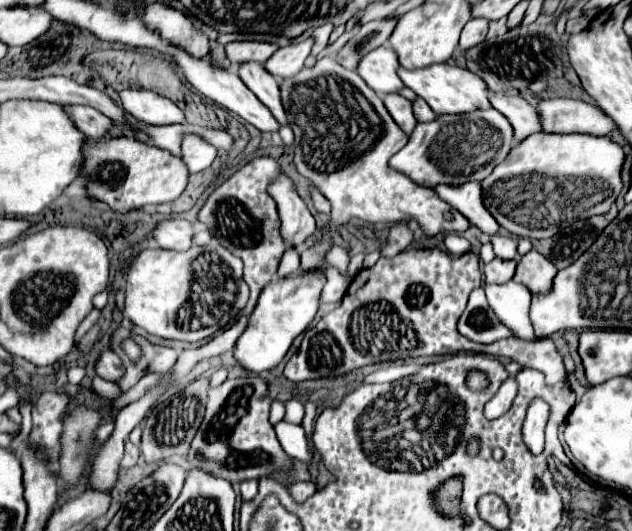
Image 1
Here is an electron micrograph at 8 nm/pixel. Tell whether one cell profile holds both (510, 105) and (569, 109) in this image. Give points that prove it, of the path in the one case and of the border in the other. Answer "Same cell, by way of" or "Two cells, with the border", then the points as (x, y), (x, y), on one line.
Two cells, with the border (535, 104), (537, 114), (539, 114), (540, 116), (542, 131)

